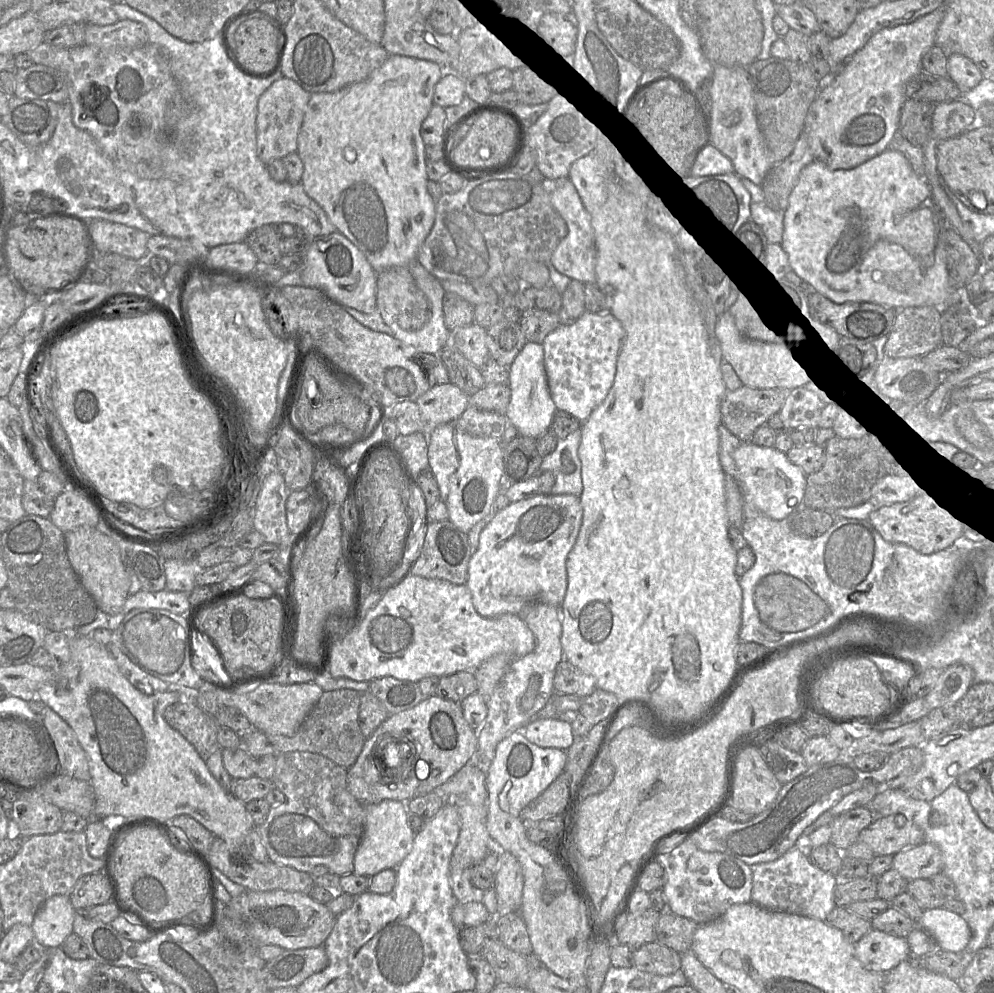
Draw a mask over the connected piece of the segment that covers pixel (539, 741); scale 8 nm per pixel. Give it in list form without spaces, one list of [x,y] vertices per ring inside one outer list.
[[[543,718],[537,719],[535,721],[529,722],[523,729],[522,732],[524,736],[533,744],[543,748],[558,748],[566,751],[574,742],[574,734],[572,731],[572,725],[569,719],[559,719],[559,718]]]

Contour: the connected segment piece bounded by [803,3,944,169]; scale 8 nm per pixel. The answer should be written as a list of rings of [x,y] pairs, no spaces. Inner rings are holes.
[[[944,3],[911,23],[881,29],[823,83],[809,107],[803,129],[814,160],[825,163],[830,169],[852,169],[889,148],[898,133],[901,108],[908,99],[907,83],[924,72],[922,57],[935,45],[936,31],[943,17]]]

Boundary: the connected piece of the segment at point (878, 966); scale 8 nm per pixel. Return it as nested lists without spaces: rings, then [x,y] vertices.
[[[871,930],[854,944],[855,956],[869,970],[886,973],[910,958],[906,937]]]

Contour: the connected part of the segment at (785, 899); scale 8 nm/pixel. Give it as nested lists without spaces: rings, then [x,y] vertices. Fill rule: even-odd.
[[[794,846],[774,861],[753,867],[752,901],[770,910],[793,913],[825,921],[836,907],[834,890],[839,877],[813,865],[807,848]]]

